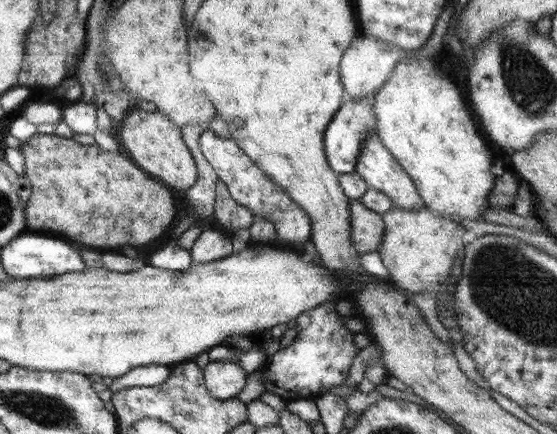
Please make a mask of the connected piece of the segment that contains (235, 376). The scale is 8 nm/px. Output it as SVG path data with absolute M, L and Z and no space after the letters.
M210 361L202 370L205 388L217 400L235 399L246 386L248 374L235 361Z

